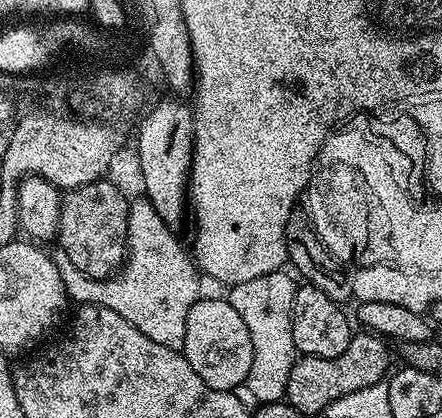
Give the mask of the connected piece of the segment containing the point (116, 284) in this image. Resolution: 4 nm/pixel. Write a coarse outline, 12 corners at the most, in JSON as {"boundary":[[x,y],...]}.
{"boundary":[[146,196],[127,256],[90,278],[50,251],[72,303],[109,308],[182,351],[200,271]]}

